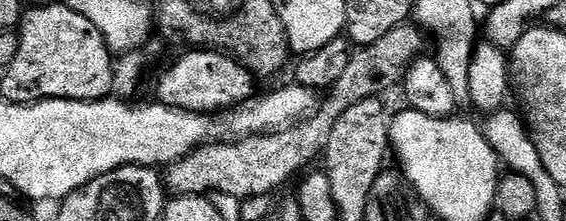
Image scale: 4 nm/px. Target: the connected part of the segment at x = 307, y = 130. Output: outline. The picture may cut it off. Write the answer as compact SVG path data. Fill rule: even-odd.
M408 21L397 29L389 29L389 33L373 41L373 45L356 46L349 57L345 74L330 88L328 95L331 96L324 103L322 100L302 123L295 123L289 129L275 131L272 135L250 135L248 139L237 139L233 143L205 143L177 162L166 164L166 190L175 197L207 197L212 194L210 191L216 191L219 195L232 195L238 201L262 195L274 196L278 187L306 172L312 166L310 163L326 152L329 136L333 134L337 121L351 106L357 105L357 101L386 96L386 91L394 87L396 90L402 84L408 69L424 54L423 38L424 32L414 22Z

